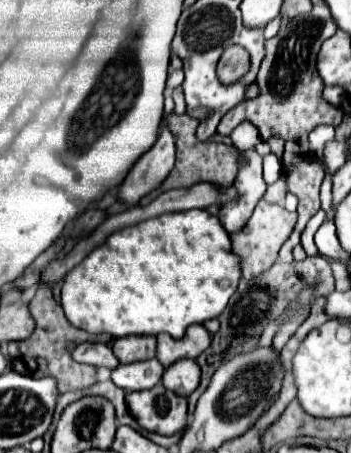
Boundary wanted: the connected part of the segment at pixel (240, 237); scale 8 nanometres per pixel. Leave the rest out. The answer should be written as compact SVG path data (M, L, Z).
M265 203L265 207L255 209L255 215L251 215L247 227L243 227L239 233L231 235L233 253L241 257L241 271L243 271L245 279L257 277L259 273L267 271L277 261L279 249L289 239L295 221L297 221L297 213L289 213L283 205Z

